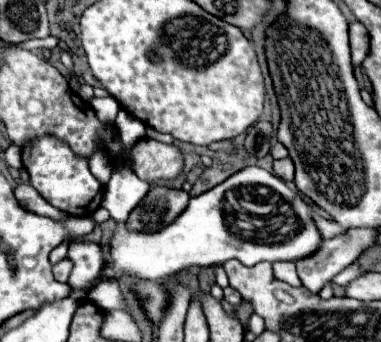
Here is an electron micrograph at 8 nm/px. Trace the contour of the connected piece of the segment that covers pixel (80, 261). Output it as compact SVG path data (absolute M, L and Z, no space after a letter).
M72 241L68 249L68 258L74 260L74 270L68 284L74 290L88 290L102 272L101 246L88 241Z

